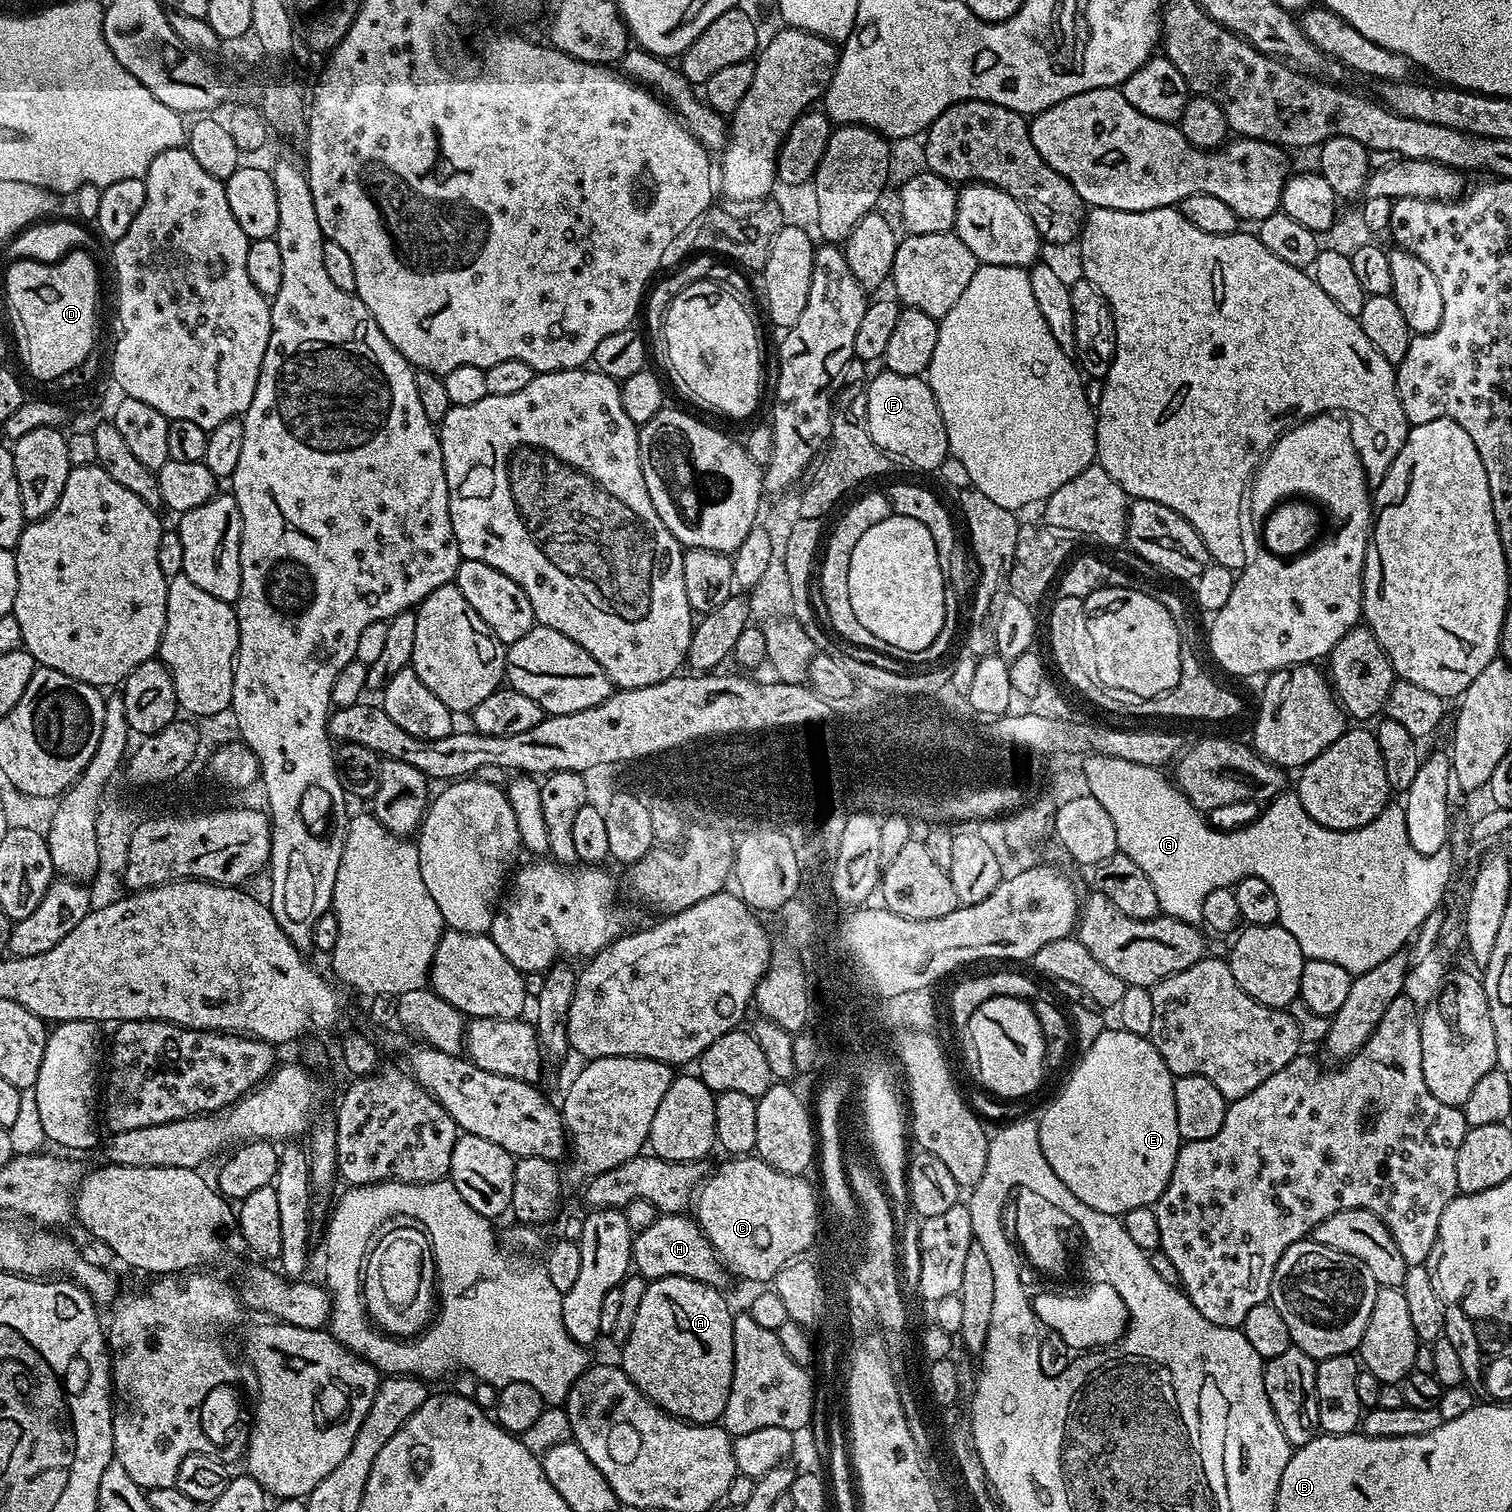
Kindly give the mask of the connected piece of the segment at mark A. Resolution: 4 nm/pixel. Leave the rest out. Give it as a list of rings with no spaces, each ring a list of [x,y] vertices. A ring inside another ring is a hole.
[[[667,1276],[651,1281],[646,1294],[642,1294],[642,1302],[638,1302],[634,1330],[622,1345],[622,1367],[634,1386],[638,1386],[638,1390],[653,1400],[663,1412],[687,1420],[690,1424],[717,1423],[723,1417],[726,1402],[730,1398],[734,1374],[734,1312],[728,1309],[724,1294],[721,1289],[681,1276]]]

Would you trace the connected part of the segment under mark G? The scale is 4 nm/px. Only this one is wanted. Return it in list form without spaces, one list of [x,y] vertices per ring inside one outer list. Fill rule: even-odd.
[[[1091,755],[1083,757],[1082,770],[1089,782],[1090,796],[1093,796],[1098,802],[1102,802],[1106,814],[1110,814],[1110,822],[1114,822],[1117,849],[1132,858],[1138,864],[1139,869],[1149,878],[1158,896],[1160,911],[1163,915],[1172,916],[1187,924],[1199,925],[1202,921],[1202,902],[1206,902],[1206,894],[1210,894],[1210,890],[1231,889],[1243,876],[1262,878],[1266,882],[1270,882],[1270,890],[1274,890],[1274,894],[1278,897],[1278,914],[1280,915],[1278,923],[1280,927],[1290,930],[1290,934],[1294,934],[1294,938],[1298,938],[1298,946],[1302,946],[1302,954],[1305,958],[1334,962],[1334,966],[1342,966],[1342,970],[1353,974],[1374,970],[1374,966],[1378,966],[1378,962],[1386,962],[1386,958],[1390,958],[1394,953],[1401,951],[1415,937],[1416,931],[1422,926],[1422,922],[1426,922],[1428,915],[1441,907],[1440,899],[1443,898],[1444,891],[1448,888],[1448,879],[1452,876],[1450,851],[1443,850],[1434,853],[1432,856],[1423,856],[1411,846],[1409,835],[1406,832],[1404,805],[1400,802],[1397,802],[1397,804],[1396,802],[1389,802],[1382,810],[1382,814],[1378,814],[1378,818],[1374,818],[1366,826],[1343,832],[1314,822],[1314,818],[1310,818],[1310,814],[1306,814],[1306,810],[1297,798],[1295,791],[1285,790],[1265,807],[1268,809],[1253,824],[1248,824],[1245,828],[1238,829],[1237,832],[1219,832],[1218,829],[1211,828],[1204,821],[1207,819],[1202,815],[1200,809],[1194,807],[1185,798],[1183,792],[1176,787],[1169,777],[1167,780],[1163,776],[1162,773],[1164,772],[1160,768],[1138,765],[1136,762],[1126,761],[1123,758]]]

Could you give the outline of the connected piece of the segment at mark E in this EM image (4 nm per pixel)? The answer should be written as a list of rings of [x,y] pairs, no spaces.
[[[1119,1026],[1113,1028],[1112,1036],[1105,1030],[1090,1049],[1082,1052],[1068,1085],[1038,1123],[1042,1154],[1046,1154],[1054,1174],[1066,1182],[1066,1190],[1086,1202],[1089,1209],[1122,1218],[1130,1210],[1138,1210],[1138,1206],[1151,1208],[1159,1200],[1170,1182],[1182,1141],[1174,1110],[1174,1077],[1162,1062],[1162,1054],[1158,1054],[1149,1037],[1125,1032]]]

